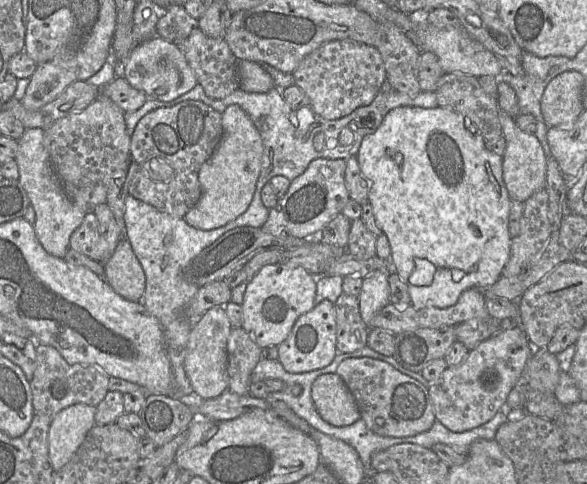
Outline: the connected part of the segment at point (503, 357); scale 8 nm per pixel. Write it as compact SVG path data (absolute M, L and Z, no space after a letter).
M521 326L501 330L482 341L469 351L463 363L448 366L438 378L428 381L436 420L456 433L469 431L488 422L500 409L507 409L509 393L531 356L532 345Z

